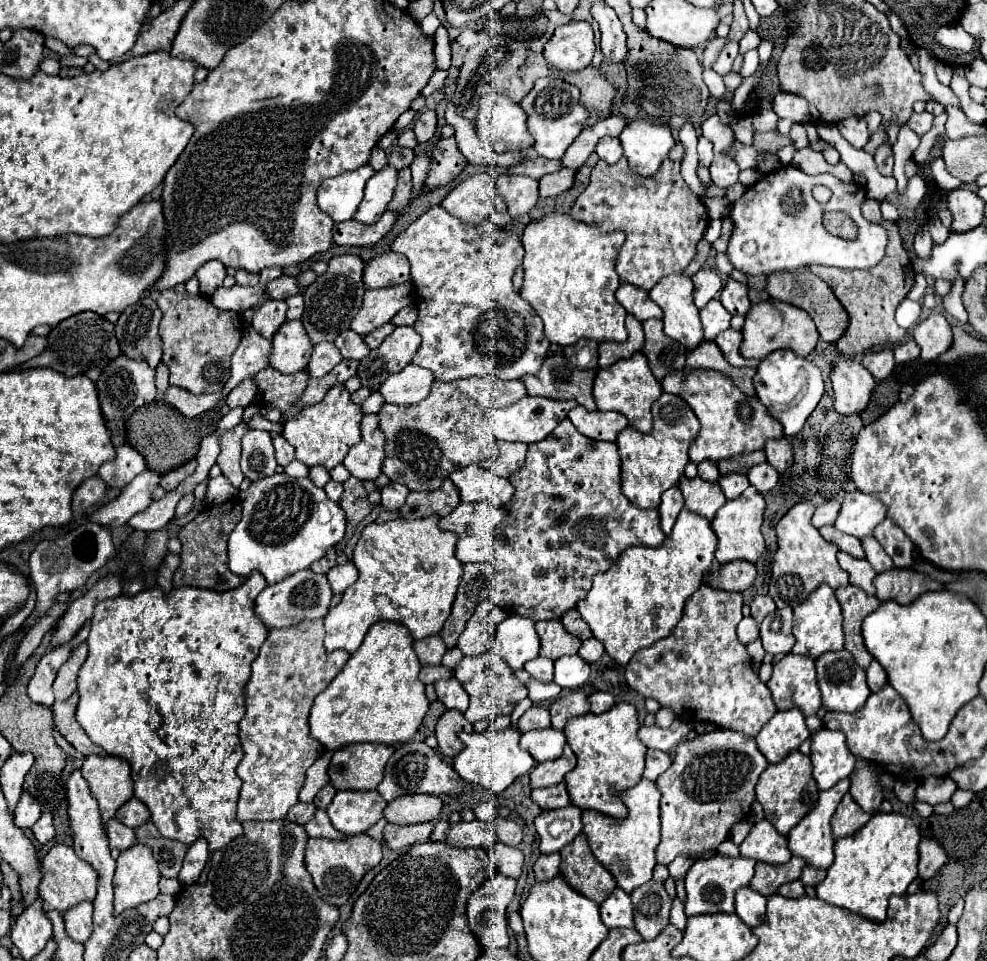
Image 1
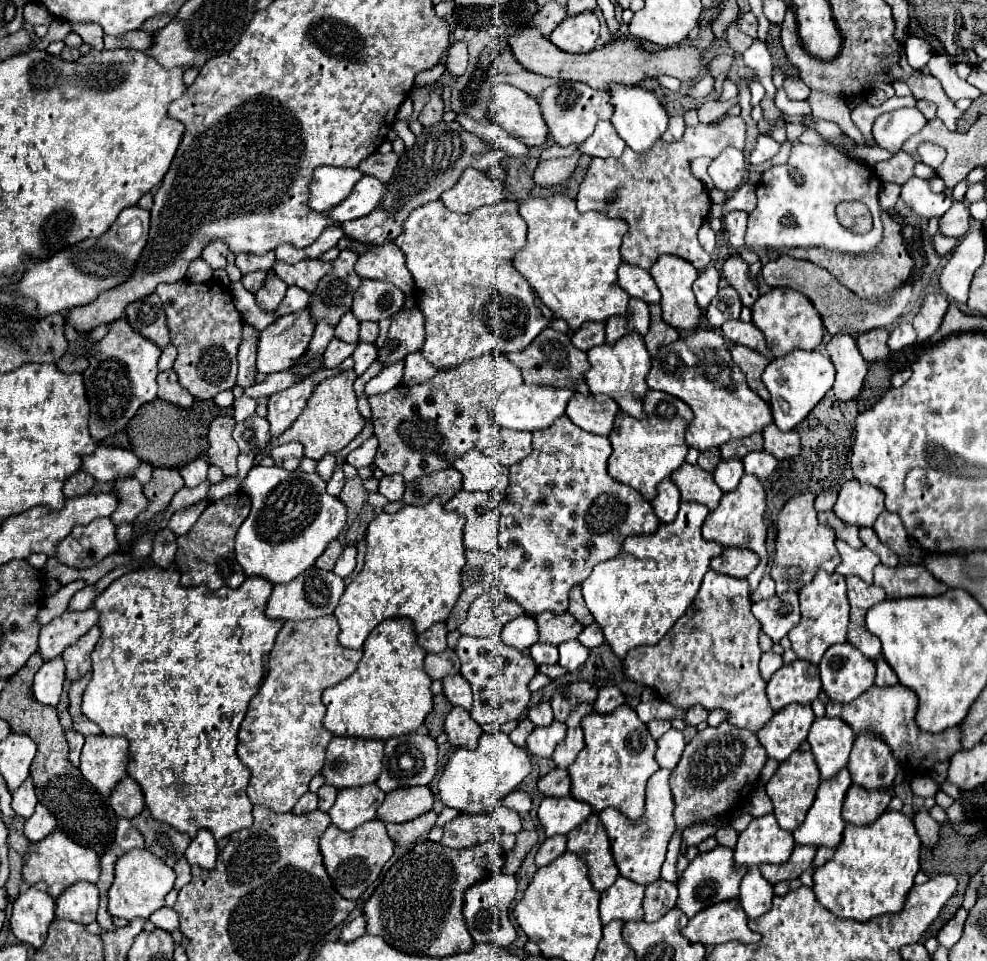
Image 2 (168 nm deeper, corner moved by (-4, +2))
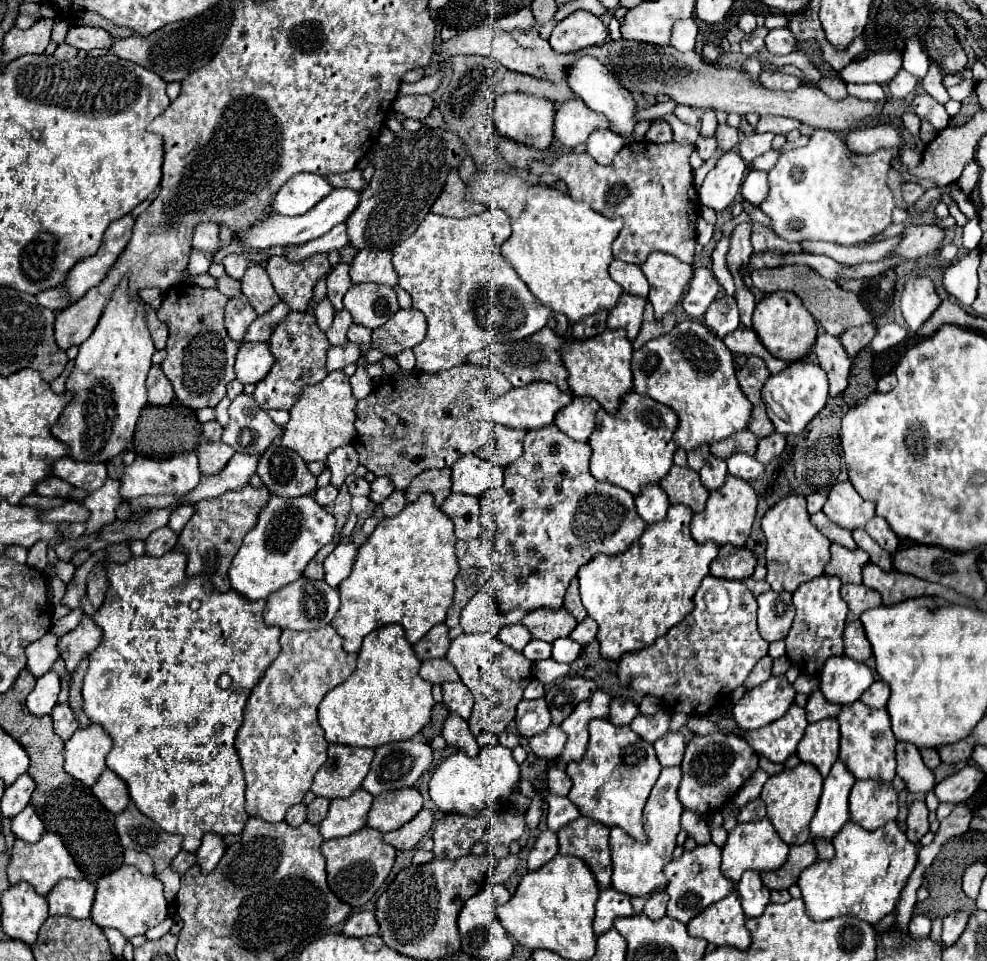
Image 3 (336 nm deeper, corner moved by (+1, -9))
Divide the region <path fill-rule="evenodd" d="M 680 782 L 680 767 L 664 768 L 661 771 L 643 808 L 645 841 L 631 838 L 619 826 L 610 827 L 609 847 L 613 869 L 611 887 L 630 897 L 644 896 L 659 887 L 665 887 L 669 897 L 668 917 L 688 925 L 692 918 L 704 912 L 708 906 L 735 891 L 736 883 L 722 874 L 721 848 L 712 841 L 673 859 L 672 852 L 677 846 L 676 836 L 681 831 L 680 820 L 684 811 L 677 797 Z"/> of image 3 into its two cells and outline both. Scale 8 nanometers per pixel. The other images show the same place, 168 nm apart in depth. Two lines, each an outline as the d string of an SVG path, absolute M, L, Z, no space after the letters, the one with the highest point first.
M680 767L664 768L656 784L652 787L648 801L643 808L643 828L645 841L631 838L619 826L610 827L609 847L613 874L611 887L630 897L647 895L649 892L668 885L664 868L672 861L676 840L680 829L684 807L679 802L677 791L681 782Z
M710 841L706 846L696 846L690 852L683 852L678 859L672 859L664 868L664 875L668 880L665 891L668 893L667 915L682 924L688 922L704 912L708 906L723 900L732 891L735 891L736 883L726 878L721 869L721 848Z

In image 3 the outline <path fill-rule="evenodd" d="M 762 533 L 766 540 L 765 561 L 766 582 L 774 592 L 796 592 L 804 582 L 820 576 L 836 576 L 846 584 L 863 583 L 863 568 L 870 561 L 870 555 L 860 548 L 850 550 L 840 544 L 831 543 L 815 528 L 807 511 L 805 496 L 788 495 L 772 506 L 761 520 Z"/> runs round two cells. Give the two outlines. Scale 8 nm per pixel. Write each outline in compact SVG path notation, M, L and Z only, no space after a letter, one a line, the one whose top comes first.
M788 495L772 506L761 520L766 540L766 582L774 592L796 592L804 582L824 575L831 559L831 542L815 528L807 511L805 496Z
M831 543L831 559L824 570L826 576L836 576L840 582L846 584L863 583L863 568L870 561L870 555L860 548L850 550L840 544Z

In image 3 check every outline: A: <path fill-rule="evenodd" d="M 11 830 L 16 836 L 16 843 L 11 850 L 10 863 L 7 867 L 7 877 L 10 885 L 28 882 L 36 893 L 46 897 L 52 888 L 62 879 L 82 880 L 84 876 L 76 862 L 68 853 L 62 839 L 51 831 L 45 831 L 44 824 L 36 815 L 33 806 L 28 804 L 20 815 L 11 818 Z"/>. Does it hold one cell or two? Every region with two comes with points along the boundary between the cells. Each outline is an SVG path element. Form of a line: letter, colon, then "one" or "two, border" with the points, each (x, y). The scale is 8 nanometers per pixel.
A: two, border (44, 830), (41, 836), (34, 842), (17, 839)

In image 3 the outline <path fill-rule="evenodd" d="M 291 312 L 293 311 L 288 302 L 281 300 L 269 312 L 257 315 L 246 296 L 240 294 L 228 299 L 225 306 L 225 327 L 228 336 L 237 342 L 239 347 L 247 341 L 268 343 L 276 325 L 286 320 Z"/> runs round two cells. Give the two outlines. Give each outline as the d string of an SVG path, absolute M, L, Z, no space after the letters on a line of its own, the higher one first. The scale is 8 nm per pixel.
M244 294L228 299L225 306L225 327L228 336L231 337L231 340L237 342L239 347L242 347L242 344L247 342L245 332L248 331L248 326L256 318L257 313Z
M281 300L269 312L257 315L256 320L252 321L252 324L248 326L248 331L245 332L246 341L268 343L274 329L276 329L276 325L286 320L288 315L291 315L291 312L293 311L288 302Z

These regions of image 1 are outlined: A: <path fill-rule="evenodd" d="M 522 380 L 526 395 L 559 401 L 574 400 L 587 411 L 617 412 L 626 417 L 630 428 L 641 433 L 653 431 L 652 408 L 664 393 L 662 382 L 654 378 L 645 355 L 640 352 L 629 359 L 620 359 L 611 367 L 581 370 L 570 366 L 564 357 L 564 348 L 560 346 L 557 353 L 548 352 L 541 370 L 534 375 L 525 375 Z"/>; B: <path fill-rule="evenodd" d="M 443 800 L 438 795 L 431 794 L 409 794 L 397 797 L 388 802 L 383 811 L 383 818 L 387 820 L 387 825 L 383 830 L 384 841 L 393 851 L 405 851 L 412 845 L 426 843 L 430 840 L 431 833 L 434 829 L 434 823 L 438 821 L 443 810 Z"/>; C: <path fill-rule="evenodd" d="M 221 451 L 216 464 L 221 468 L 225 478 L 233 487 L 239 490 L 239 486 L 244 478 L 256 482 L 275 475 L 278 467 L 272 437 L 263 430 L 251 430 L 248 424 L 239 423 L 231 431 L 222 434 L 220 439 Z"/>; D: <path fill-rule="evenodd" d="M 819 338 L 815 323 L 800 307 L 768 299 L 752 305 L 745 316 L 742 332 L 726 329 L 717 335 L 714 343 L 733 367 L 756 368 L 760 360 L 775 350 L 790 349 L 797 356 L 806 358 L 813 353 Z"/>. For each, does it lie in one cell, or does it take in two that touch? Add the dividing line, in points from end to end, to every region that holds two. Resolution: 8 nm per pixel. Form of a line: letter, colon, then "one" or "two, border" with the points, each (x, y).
A: two, border (597, 370), (593, 379), (591, 394), (598, 409)
B: two, border (388, 823), (404, 825), (416, 822), (431, 822), (433, 824)
C: two, border (251, 430), (240, 441), (239, 463), (245, 477)
D: two, border (742, 332), (738, 351), (743, 356), (759, 360)

